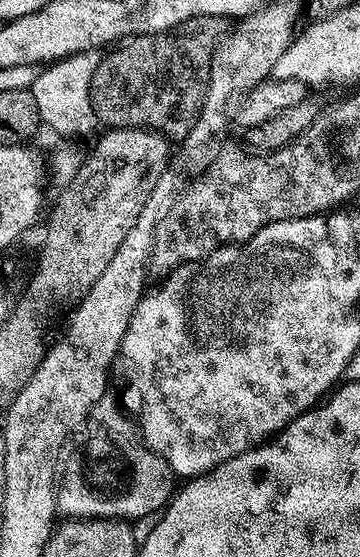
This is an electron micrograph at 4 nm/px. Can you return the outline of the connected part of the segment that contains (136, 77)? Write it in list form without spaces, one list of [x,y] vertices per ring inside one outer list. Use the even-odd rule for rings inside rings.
[[[194,17],[177,23],[160,33],[140,33],[138,37],[120,40],[110,51],[100,56],[91,79],[91,103],[96,119],[114,129],[143,129],[162,134],[167,139],[182,139],[197,123],[207,97],[207,84],[211,74],[211,56],[220,40],[215,30],[216,18]]]

